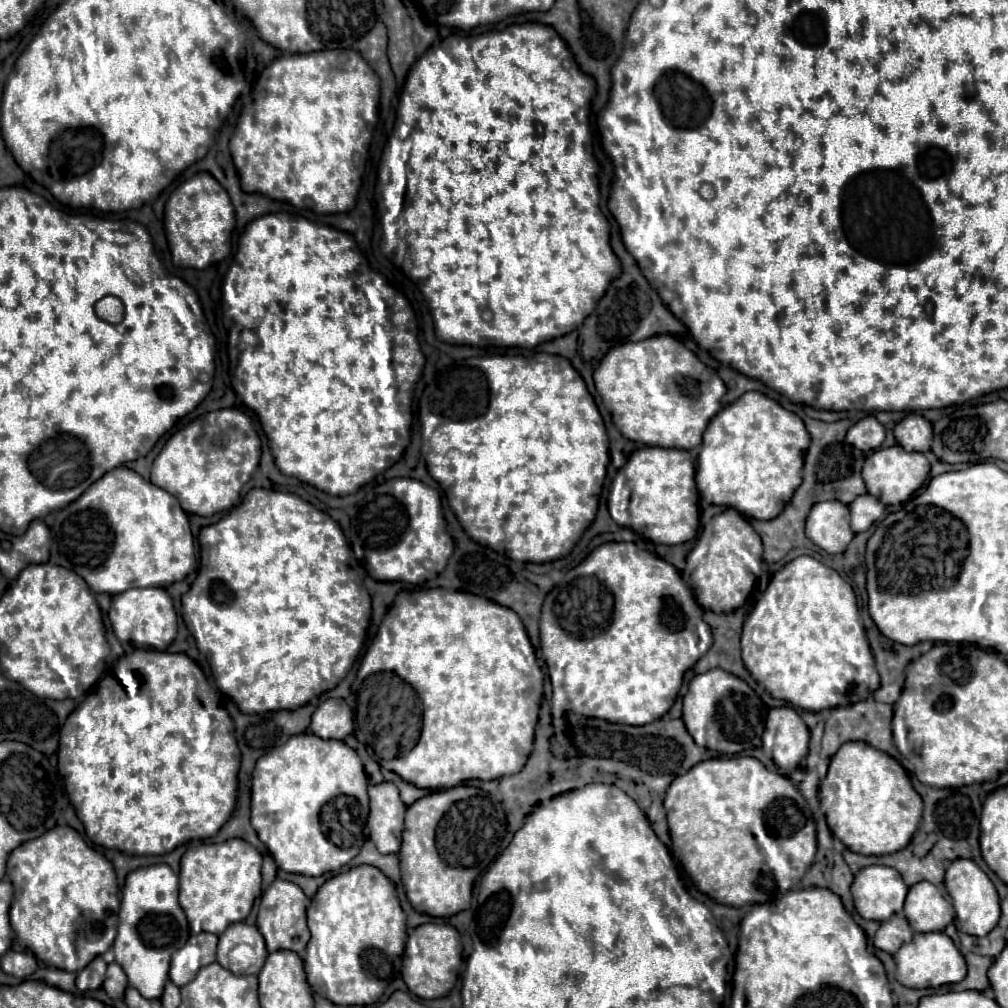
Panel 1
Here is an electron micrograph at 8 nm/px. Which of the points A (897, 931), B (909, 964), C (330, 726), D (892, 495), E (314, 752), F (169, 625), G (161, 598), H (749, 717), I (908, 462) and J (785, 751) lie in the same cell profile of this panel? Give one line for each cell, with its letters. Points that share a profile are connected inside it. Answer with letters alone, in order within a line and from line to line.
A
B
C
D I
E
F G
H
J

